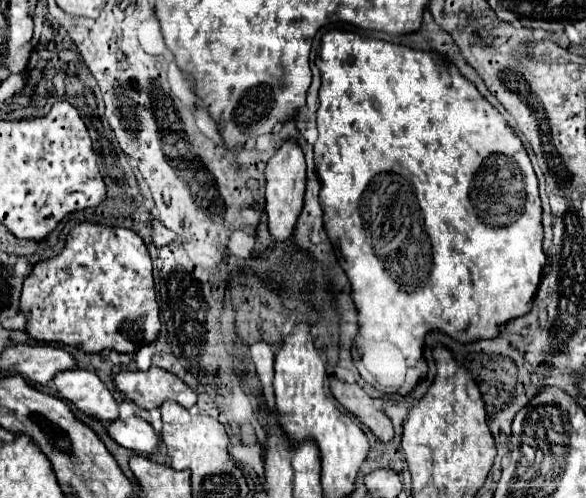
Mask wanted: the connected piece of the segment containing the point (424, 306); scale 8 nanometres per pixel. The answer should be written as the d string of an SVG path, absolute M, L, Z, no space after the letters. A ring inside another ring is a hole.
M331 30L321 40L321 52L317 60L321 72L321 90L319 90L319 108L317 108L317 130L319 138L315 142L315 168L321 180L319 200L325 214L325 228L333 244L339 246L339 252L345 260L345 274L351 282L351 296L359 312L361 338L387 338L403 348L407 358L409 390L425 372L423 360L423 338L429 330L447 332L459 342L471 342L481 338L495 338L499 328L519 316L525 316L531 310L531 300L541 282L543 266L547 256L541 248L543 226L541 226L541 204L537 176L533 172L531 160L519 140L519 136L509 128L507 120L497 108L493 108L473 82L467 82L459 70L439 58L437 54L415 50L403 44L391 44L377 38L365 38L355 32Z

